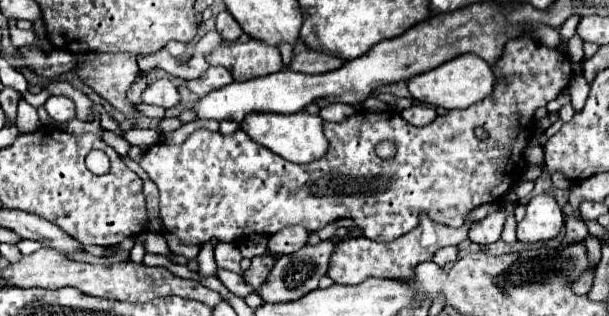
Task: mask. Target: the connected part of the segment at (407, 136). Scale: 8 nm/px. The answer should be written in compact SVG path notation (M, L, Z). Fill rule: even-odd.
M518 37L518 39L510 39L504 47L504 53L502 57L498 59L498 63L494 65L494 73L496 73L496 79L504 77L504 83L496 83L494 91L490 97L486 97L484 101L480 101L478 105L474 107L468 107L468 109L462 109L462 111L448 111L446 115L440 115L434 123L426 125L426 127L414 127L410 125L408 121L404 121L398 113L394 111L382 111L382 113L372 113L372 111L362 111L352 115L350 119L346 119L344 123L324 123L324 133L330 141L330 151L318 159L318 161L312 161L312 163L306 163L306 165L296 165L296 163L288 163L286 159L274 155L272 151L268 151L266 147L262 145L256 145L256 141L252 141L244 131L236 131L232 135L222 135L222 133L214 133L214 131L208 131L208 129L198 129L194 131L182 145L168 145L168 143L154 143L142 157L140 161L140 167L146 171L146 175L158 185L160 189L160 225L162 225L162 235L174 235L178 237L184 245L204 245L208 243L212 237L216 237L218 241L222 243L234 243L234 241L240 241L240 239L248 239L250 235L254 233L260 233L260 235L274 235L276 231L284 229L286 225L302 225L306 227L308 231L316 231L316 229L322 229L324 225L328 225L330 221L334 219L344 219L344 217L352 217L356 219L356 225L364 231L364 235L368 239L374 239L374 241L394 241L406 233L410 233L416 225L418 225L418 219L422 213L426 213L432 221L436 223L444 223L444 225L450 225L450 227L460 227L464 225L464 217L466 213L470 213L472 209L476 209L478 205L484 205L484 203L494 203L498 201L500 195L506 193L506 189L510 189L514 185L514 181L520 179L520 173L522 169L526 167L526 161L524 161L524 147L530 139L530 129L532 129L532 115L538 107L554 101L560 91L570 83L572 79L572 67L570 67L570 59L558 51L558 49L550 49L550 47L544 47L544 45L538 45L534 43L532 39L528 37ZM478 127L484 127L488 131L488 141L478 141L476 143L476 137L474 137L474 129ZM382 141L394 141L396 145L396 155L394 159L382 159L376 155L376 145L382 143Z

